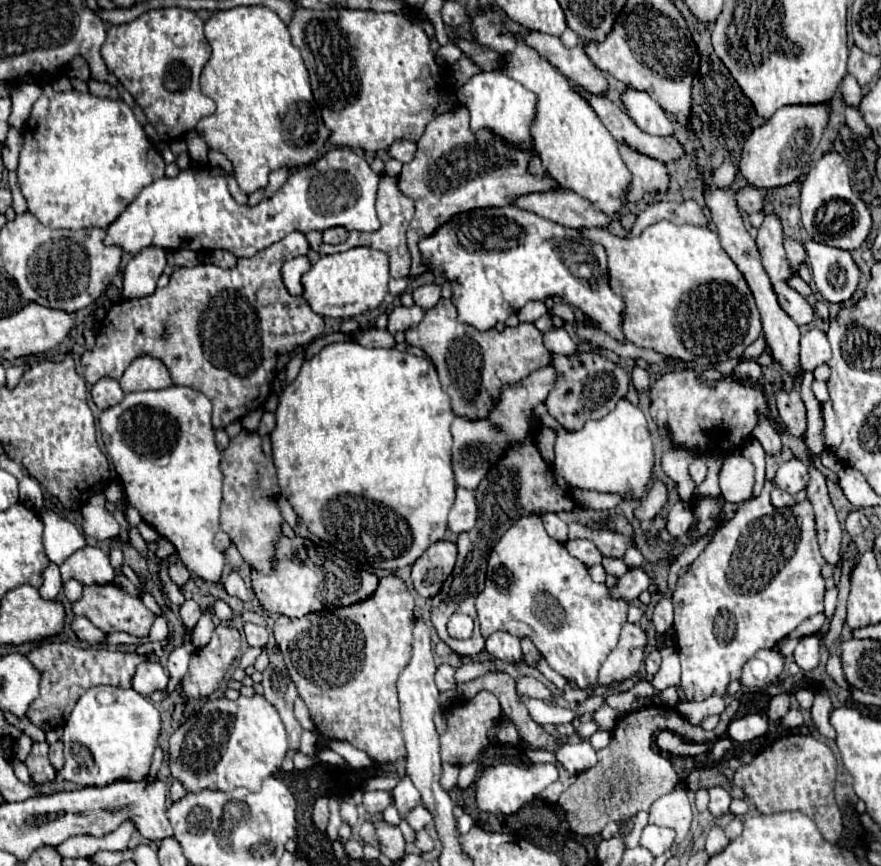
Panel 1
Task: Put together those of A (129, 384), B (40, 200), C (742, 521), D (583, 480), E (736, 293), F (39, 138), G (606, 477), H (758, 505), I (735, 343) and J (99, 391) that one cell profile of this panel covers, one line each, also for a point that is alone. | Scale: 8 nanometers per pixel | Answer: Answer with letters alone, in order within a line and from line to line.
A
B F
C H
D G
E I
J

